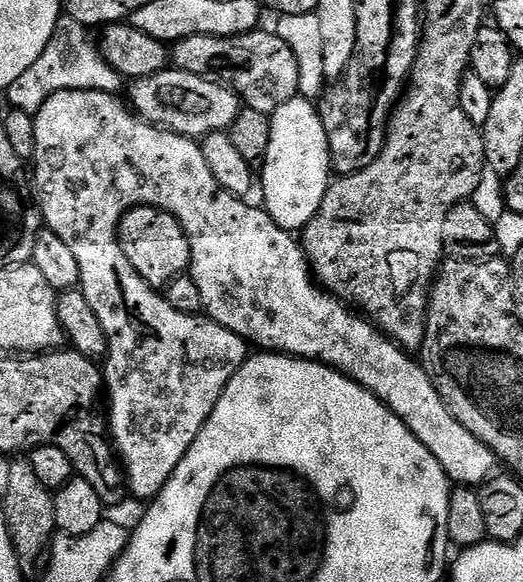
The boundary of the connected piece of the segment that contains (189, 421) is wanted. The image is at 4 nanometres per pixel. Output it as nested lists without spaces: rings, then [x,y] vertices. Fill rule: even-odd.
[[[81,90],[59,91],[56,95],[49,96],[45,100],[45,104],[33,115],[35,131],[37,132],[37,144],[35,145],[33,159],[33,165],[35,165],[35,170],[33,166],[33,197],[39,207],[46,229],[52,230],[57,236],[61,236],[61,240],[65,240],[65,244],[69,244],[69,252],[73,252],[73,260],[79,269],[78,289],[83,291],[85,300],[89,300],[89,308],[93,308],[93,312],[97,312],[97,320],[101,320],[103,339],[107,341],[107,353],[101,366],[103,385],[106,393],[111,393],[109,433],[125,475],[126,489],[130,493],[132,490],[139,498],[147,498],[146,500],[153,500],[163,491],[165,484],[173,476],[177,464],[181,464],[181,460],[185,460],[193,440],[197,440],[197,436],[203,425],[209,420],[213,408],[217,408],[217,400],[221,400],[229,380],[233,380],[233,376],[247,361],[249,351],[247,351],[246,344],[243,343],[243,338],[247,342],[252,342],[253,345],[259,346],[255,348],[263,352],[274,352],[297,358],[306,358],[312,362],[322,362],[323,365],[331,367],[332,370],[338,370],[347,378],[351,378],[359,386],[364,386],[371,395],[381,399],[406,424],[409,432],[413,436],[417,436],[417,440],[421,440],[421,444],[425,444],[425,448],[429,448],[429,452],[433,452],[437,464],[445,471],[452,483],[463,488],[482,487],[483,483],[496,473],[497,459],[495,453],[485,444],[481,444],[481,440],[477,440],[477,436],[473,436],[473,432],[469,432],[469,428],[461,425],[453,416],[453,412],[449,412],[449,408],[441,400],[437,388],[433,388],[431,378],[424,372],[422,365],[416,359],[414,362],[411,359],[414,357],[408,351],[392,341],[388,335],[380,332],[374,322],[358,312],[352,312],[339,299],[327,293],[322,286],[318,285],[311,273],[310,266],[307,264],[307,257],[303,255],[302,245],[297,241],[296,235],[290,230],[282,230],[271,219],[265,209],[258,205],[256,205],[257,207],[250,206],[250,201],[241,199],[236,194],[231,194],[225,188],[221,188],[221,184],[217,184],[213,172],[209,172],[209,164],[205,164],[203,147],[196,139],[174,134],[172,130],[163,130],[159,126],[152,126],[151,123],[139,117],[124,99],[122,102],[121,98],[114,93],[105,91]],[[135,206],[156,206],[173,216],[177,216],[177,220],[181,220],[191,245],[189,277],[195,281],[201,292],[201,300],[206,316],[177,312],[177,308],[169,305],[166,297],[160,291],[154,290],[149,284],[145,284],[145,280],[141,280],[141,276],[137,276],[133,264],[129,264],[129,260],[119,243],[119,221],[123,219],[123,213],[126,210],[132,210]]]

